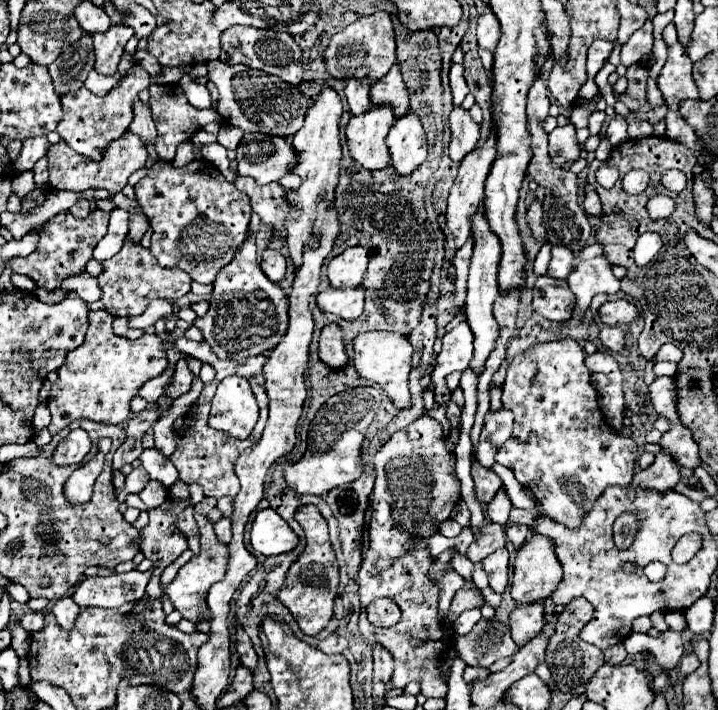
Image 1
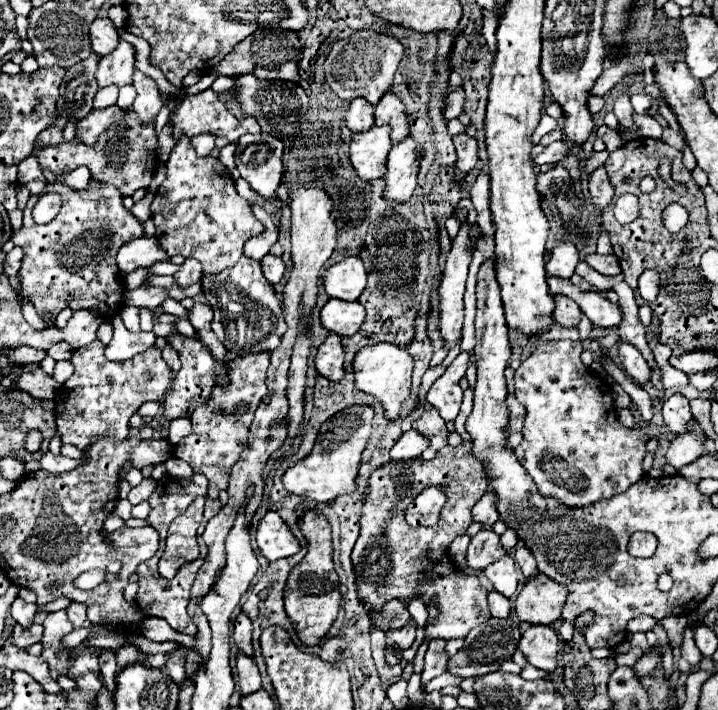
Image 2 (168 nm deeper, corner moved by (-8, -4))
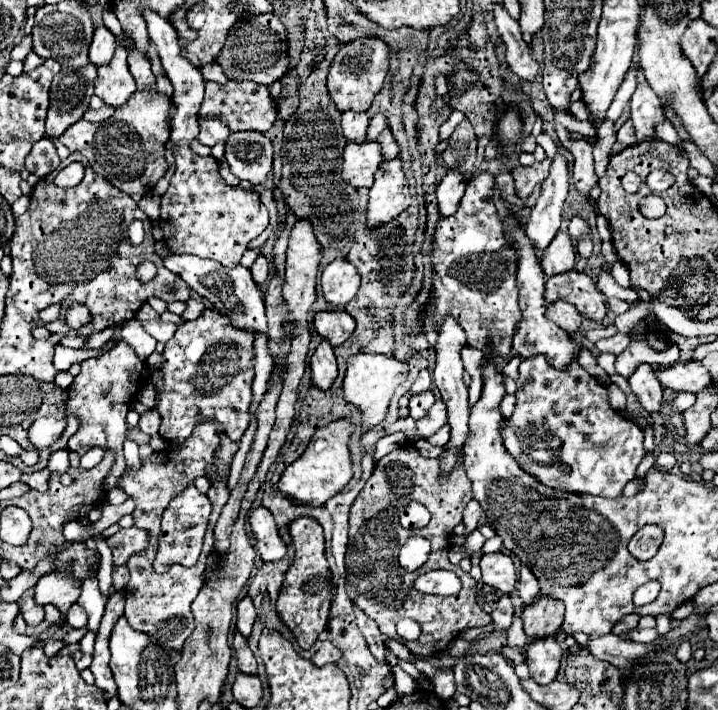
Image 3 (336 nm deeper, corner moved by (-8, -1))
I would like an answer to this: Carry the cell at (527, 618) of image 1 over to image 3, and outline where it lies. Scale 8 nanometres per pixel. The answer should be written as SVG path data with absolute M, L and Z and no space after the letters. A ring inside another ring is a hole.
M543 637L543 639L531 641L527 645L527 667L531 671L531 677L539 685L547 685L555 681L561 655L563 651L555 641L555 637Z

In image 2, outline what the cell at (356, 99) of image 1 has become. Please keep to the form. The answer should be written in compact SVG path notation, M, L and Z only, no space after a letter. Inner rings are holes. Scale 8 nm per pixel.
M357 98L349 104L349 110L345 114L345 124L351 132L365 132L373 126L373 106L365 104L365 100Z

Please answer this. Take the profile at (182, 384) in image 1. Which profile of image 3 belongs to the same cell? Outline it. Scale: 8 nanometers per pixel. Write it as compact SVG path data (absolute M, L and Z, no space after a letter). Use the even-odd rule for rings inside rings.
M207 309L195 321L185 321L165 343L161 369L151 375L151 381L163 391L157 405L157 411L161 413L159 435L167 441L183 443L199 419L215 417L223 423L227 435L233 441L239 441L249 425L247 409L255 377L253 359L253 333L231 327L229 319L213 309Z

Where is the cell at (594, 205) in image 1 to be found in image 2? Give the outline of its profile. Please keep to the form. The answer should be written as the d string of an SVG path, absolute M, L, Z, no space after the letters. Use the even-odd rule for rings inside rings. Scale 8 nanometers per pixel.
M599 166L591 174L591 178L589 178L589 192L591 192L593 204L599 206L599 208L605 208L611 202L611 198L613 198L613 186L611 186L609 176L607 176L607 172L605 172L603 166Z

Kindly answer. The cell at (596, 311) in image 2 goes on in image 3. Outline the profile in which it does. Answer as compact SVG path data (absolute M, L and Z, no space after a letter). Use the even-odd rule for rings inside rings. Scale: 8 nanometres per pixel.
M571 269L569 273L549 277L545 287L547 287L547 291L545 291L547 303L553 303L557 299L569 301L587 319L603 321L609 311L605 299L603 299L603 293L593 285L591 277L585 273L579 273L575 269Z

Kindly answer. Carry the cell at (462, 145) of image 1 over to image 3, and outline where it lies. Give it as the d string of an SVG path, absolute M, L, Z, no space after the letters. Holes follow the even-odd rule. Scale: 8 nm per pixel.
M447 173L437 185L437 205L441 215L453 215L467 187L465 173Z

